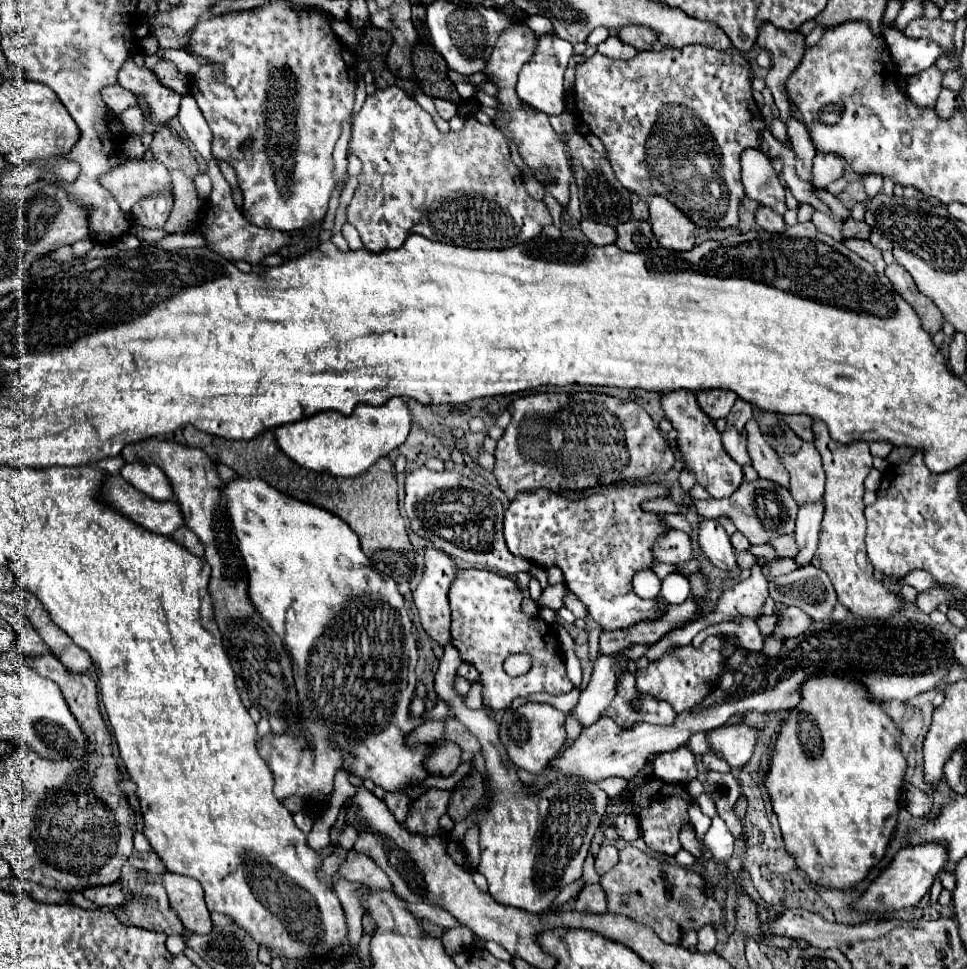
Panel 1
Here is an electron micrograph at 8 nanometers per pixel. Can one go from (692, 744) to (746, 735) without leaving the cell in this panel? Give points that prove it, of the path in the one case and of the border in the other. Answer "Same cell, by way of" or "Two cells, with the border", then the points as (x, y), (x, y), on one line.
Two cells, with the border (706, 732), (706, 737), (708, 737), (708, 743), (710, 743), (710, 747), (712, 747), (714, 751), (722, 753), (722, 757), (724, 758)

